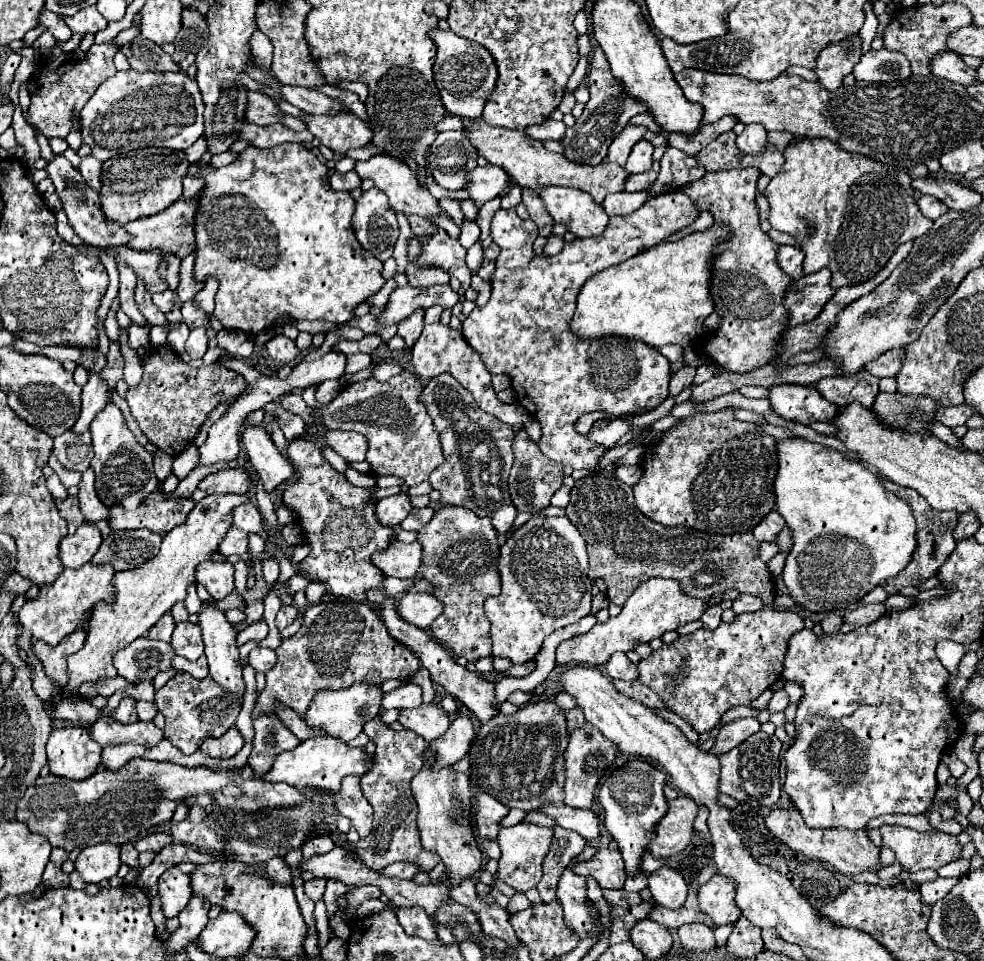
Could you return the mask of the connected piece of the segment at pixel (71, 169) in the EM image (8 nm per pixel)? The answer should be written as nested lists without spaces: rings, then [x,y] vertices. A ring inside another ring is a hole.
[[[54,155],[54,159],[50,159],[46,165],[46,173],[56,187],[56,195],[62,201],[62,209],[68,215],[70,227],[76,231],[76,235],[84,243],[102,245],[102,247],[114,247],[114,245],[126,245],[128,243],[128,233],[124,231],[124,227],[118,223],[108,223],[104,219],[104,215],[100,215],[98,193],[92,191],[92,187],[88,187],[88,183],[84,183],[84,177],[80,175],[80,171],[64,155]]]

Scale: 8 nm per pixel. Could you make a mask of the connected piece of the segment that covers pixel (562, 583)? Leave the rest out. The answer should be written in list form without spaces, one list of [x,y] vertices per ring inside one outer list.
[[[530,517],[522,527],[514,529],[506,543],[500,547],[498,571],[502,581],[502,591],[498,597],[490,595],[484,601],[486,617],[492,623],[492,655],[506,657],[514,663],[524,663],[532,659],[540,647],[544,637],[548,637],[554,629],[576,623],[580,617],[590,613],[592,603],[592,581],[588,579],[588,551],[582,535],[564,517]]]

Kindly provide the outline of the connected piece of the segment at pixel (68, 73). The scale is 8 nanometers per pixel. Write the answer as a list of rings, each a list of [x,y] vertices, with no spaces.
[[[104,43],[104,45],[92,45],[86,59],[80,61],[66,61],[62,63],[56,71],[44,71],[38,79],[40,89],[36,93],[32,93],[32,103],[28,109],[28,117],[26,121],[34,127],[38,127],[46,137],[66,137],[72,125],[72,111],[76,109],[76,113],[84,107],[84,103],[94,95],[96,87],[112,77],[116,73],[116,67],[112,63],[114,53],[118,51],[116,45],[112,43]]]

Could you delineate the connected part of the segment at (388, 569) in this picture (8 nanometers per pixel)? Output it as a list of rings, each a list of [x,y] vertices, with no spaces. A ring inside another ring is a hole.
[[[392,541],[390,547],[382,553],[376,553],[376,567],[384,571],[384,575],[392,577],[414,577],[422,565],[422,545]]]

